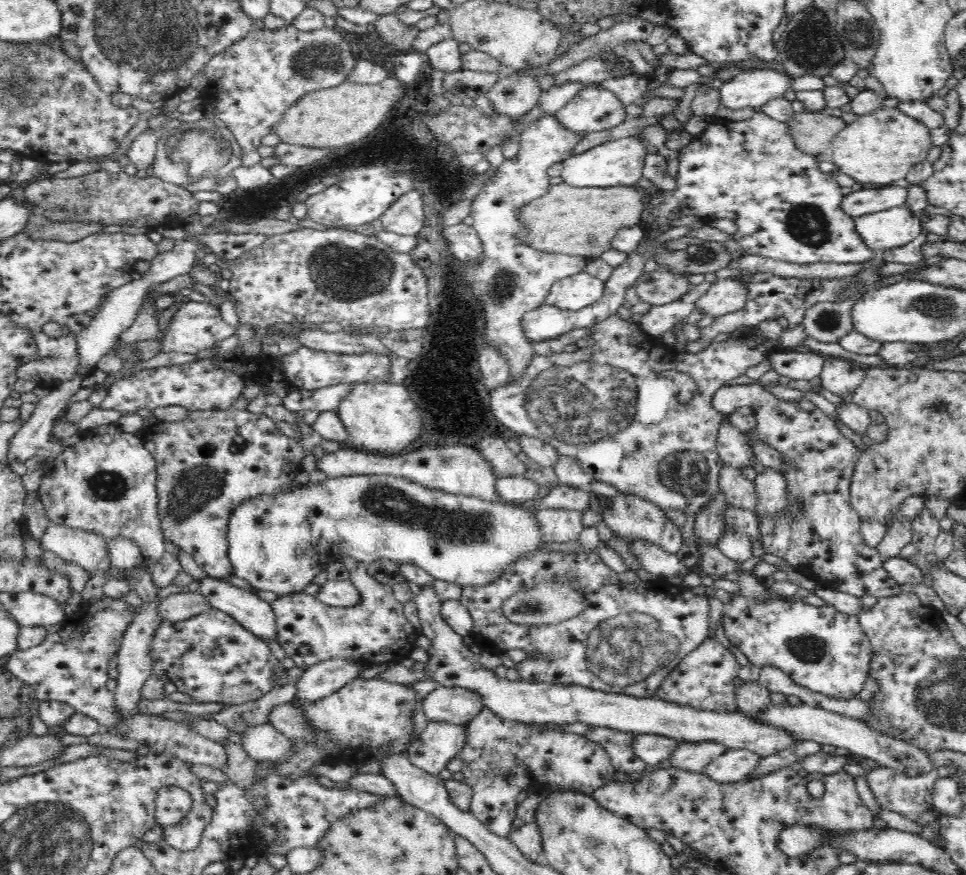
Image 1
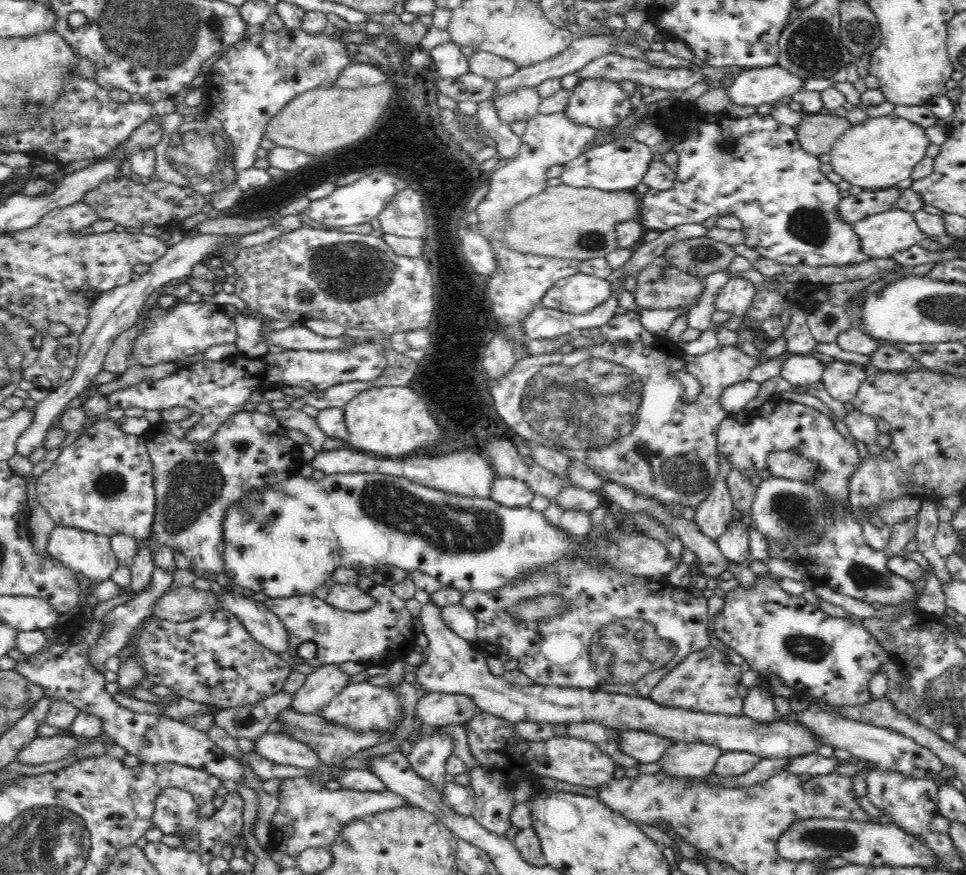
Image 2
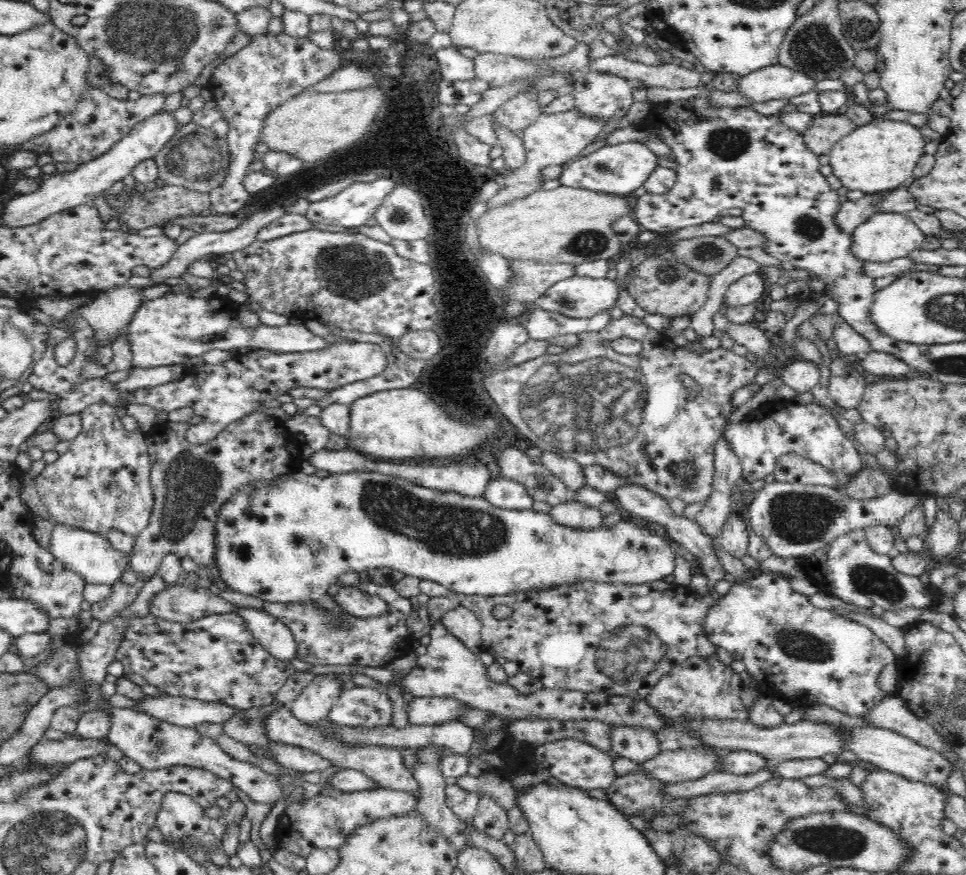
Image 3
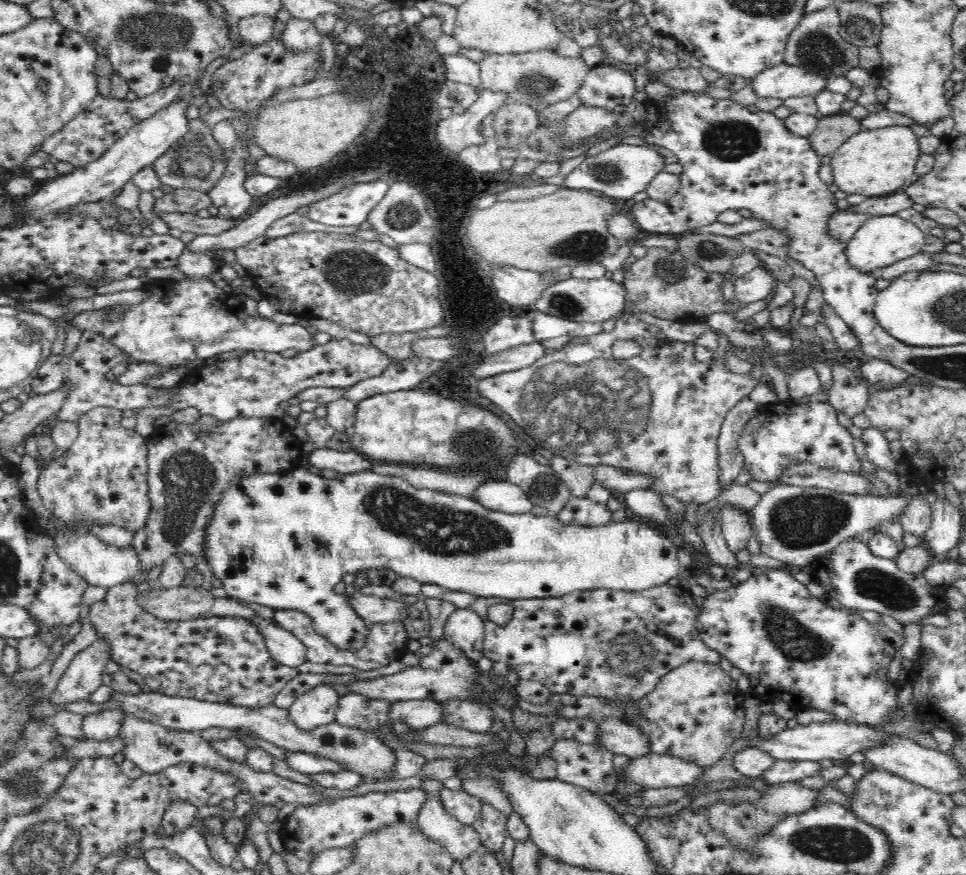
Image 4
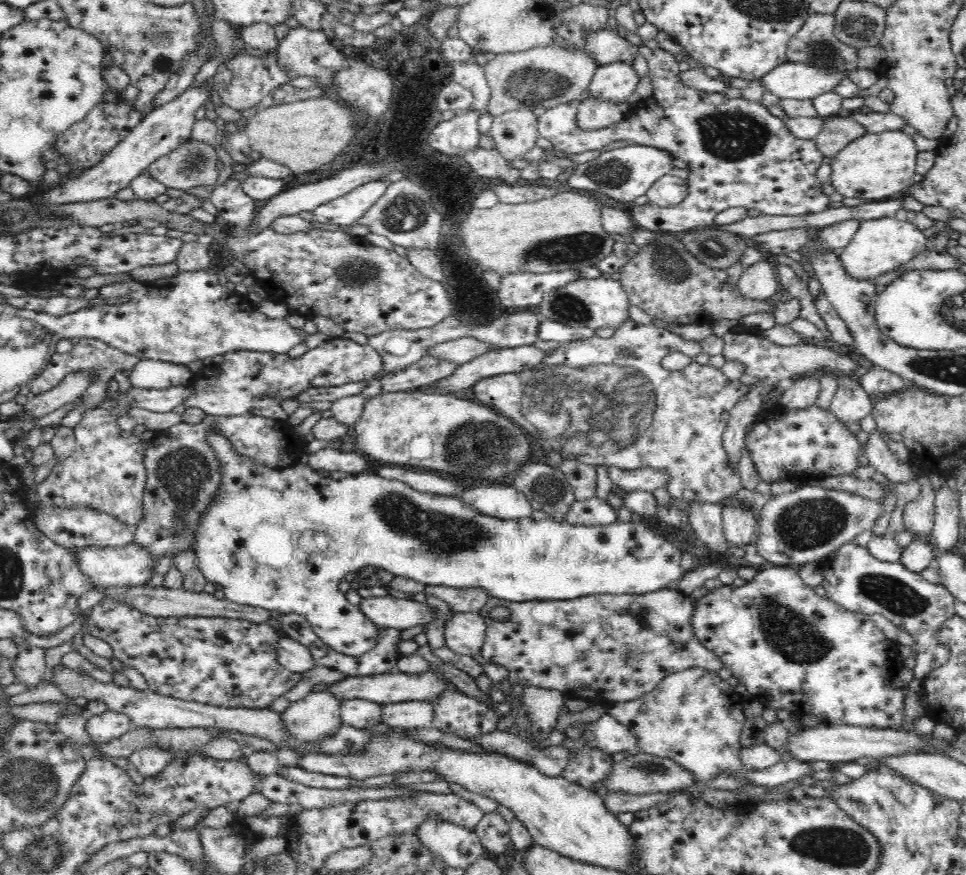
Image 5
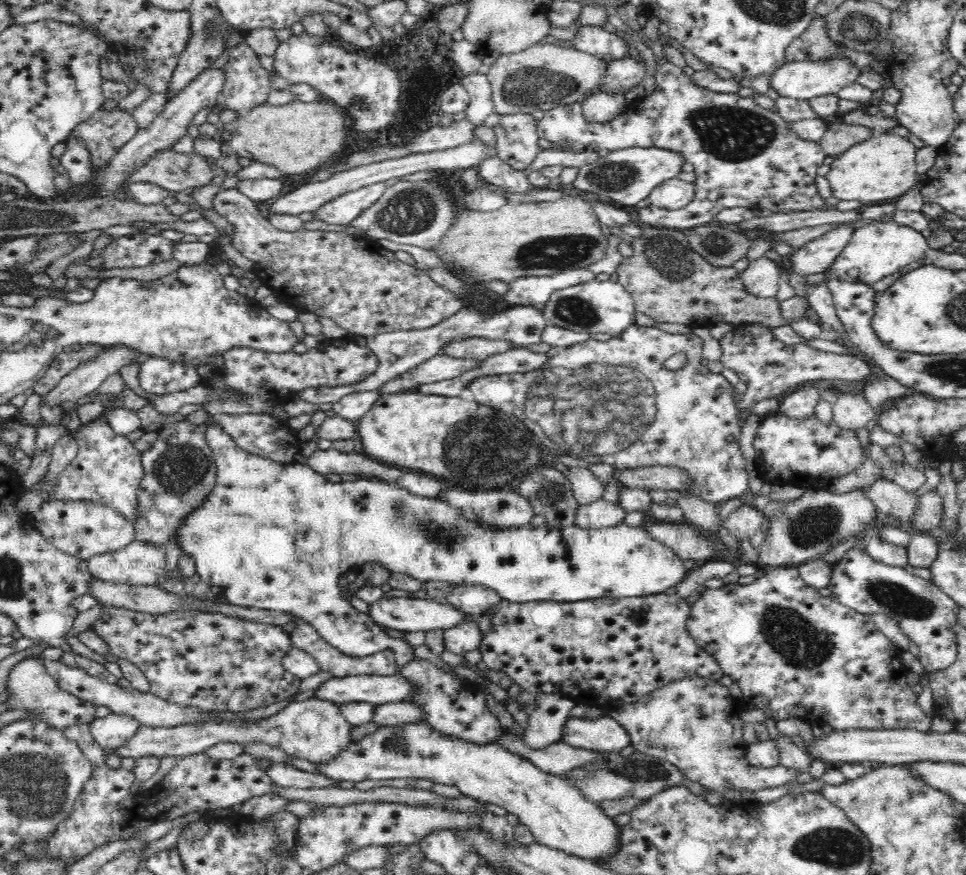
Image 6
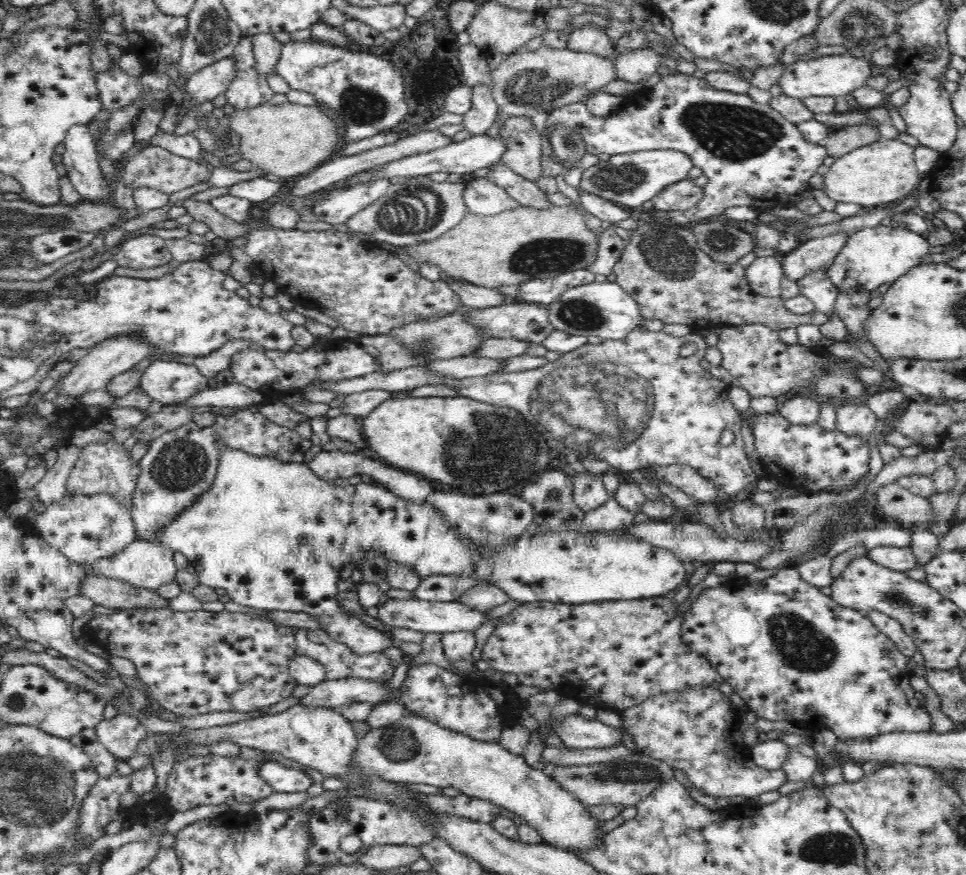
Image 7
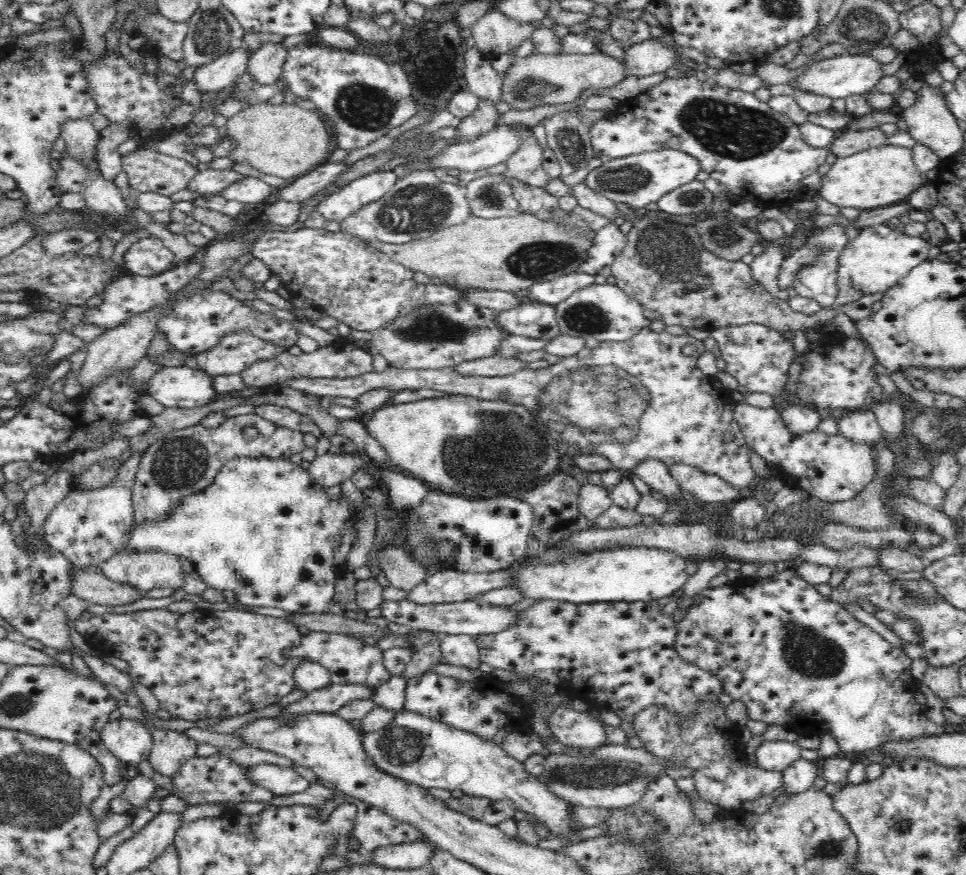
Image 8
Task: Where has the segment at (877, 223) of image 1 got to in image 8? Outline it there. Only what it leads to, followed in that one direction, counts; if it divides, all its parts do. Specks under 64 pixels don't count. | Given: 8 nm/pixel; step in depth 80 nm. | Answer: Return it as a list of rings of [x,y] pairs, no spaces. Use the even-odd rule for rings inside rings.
[[[877,224],[859,230],[853,240],[848,241],[840,251],[836,269],[839,288],[835,304],[842,305],[860,299],[874,292],[886,292],[915,266],[928,260],[932,244],[916,235],[896,231],[896,224]]]

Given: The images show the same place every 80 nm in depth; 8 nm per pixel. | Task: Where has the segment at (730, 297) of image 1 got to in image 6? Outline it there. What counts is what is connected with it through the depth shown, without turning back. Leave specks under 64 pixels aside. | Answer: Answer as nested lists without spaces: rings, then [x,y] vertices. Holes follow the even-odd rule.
[[[764,256],[750,261],[748,267],[738,275],[745,291],[758,299],[775,298],[778,281],[783,277],[774,260]]]

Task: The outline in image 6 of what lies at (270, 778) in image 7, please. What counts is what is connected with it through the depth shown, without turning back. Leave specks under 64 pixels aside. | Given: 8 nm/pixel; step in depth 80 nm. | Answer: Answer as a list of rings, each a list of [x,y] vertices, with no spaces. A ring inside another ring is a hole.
[[[276,763],[267,768],[267,773],[274,783],[280,786],[296,786],[298,788],[330,788],[338,786],[339,780],[325,774],[314,774],[298,769],[292,764]]]

